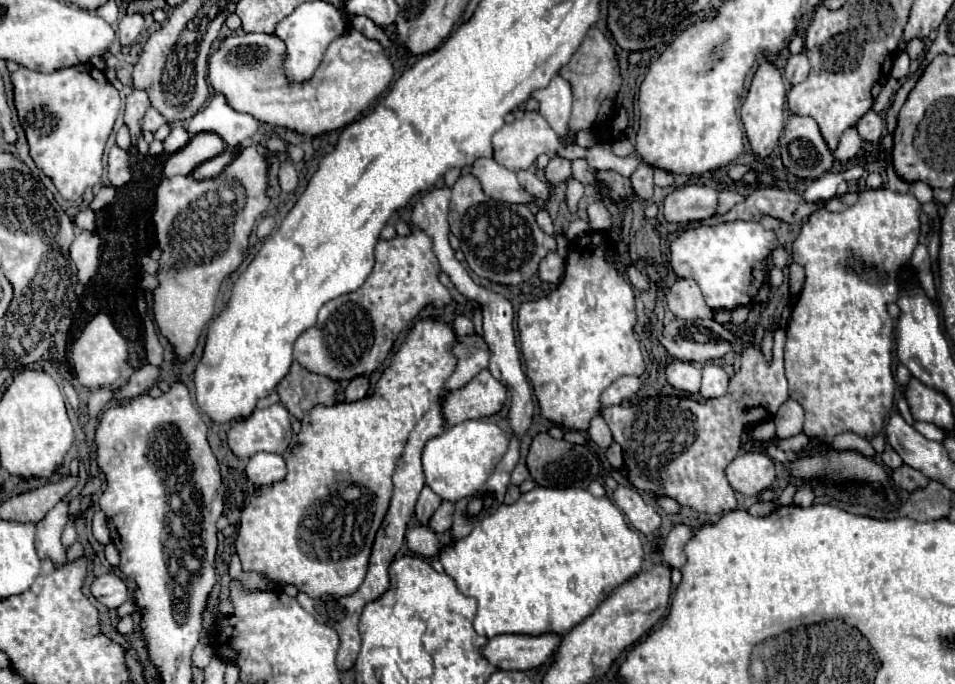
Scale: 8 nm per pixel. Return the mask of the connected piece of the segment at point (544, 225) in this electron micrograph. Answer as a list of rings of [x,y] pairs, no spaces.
[[[544,207],[536,213],[536,221],[538,221],[538,225],[540,225],[540,229],[542,229],[544,233],[548,233],[548,235],[552,235],[552,237],[560,237],[560,235],[556,235],[556,233],[554,233],[552,219],[550,219],[550,215],[548,215],[548,211],[546,211]]]

